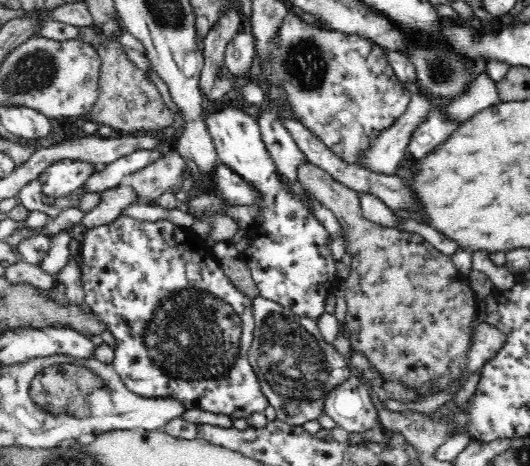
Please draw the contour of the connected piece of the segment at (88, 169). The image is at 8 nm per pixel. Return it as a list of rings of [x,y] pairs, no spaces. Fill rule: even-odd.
[[[64,160],[50,166],[39,175],[44,196],[58,200],[80,190],[88,180],[99,173],[101,167],[91,163]]]

